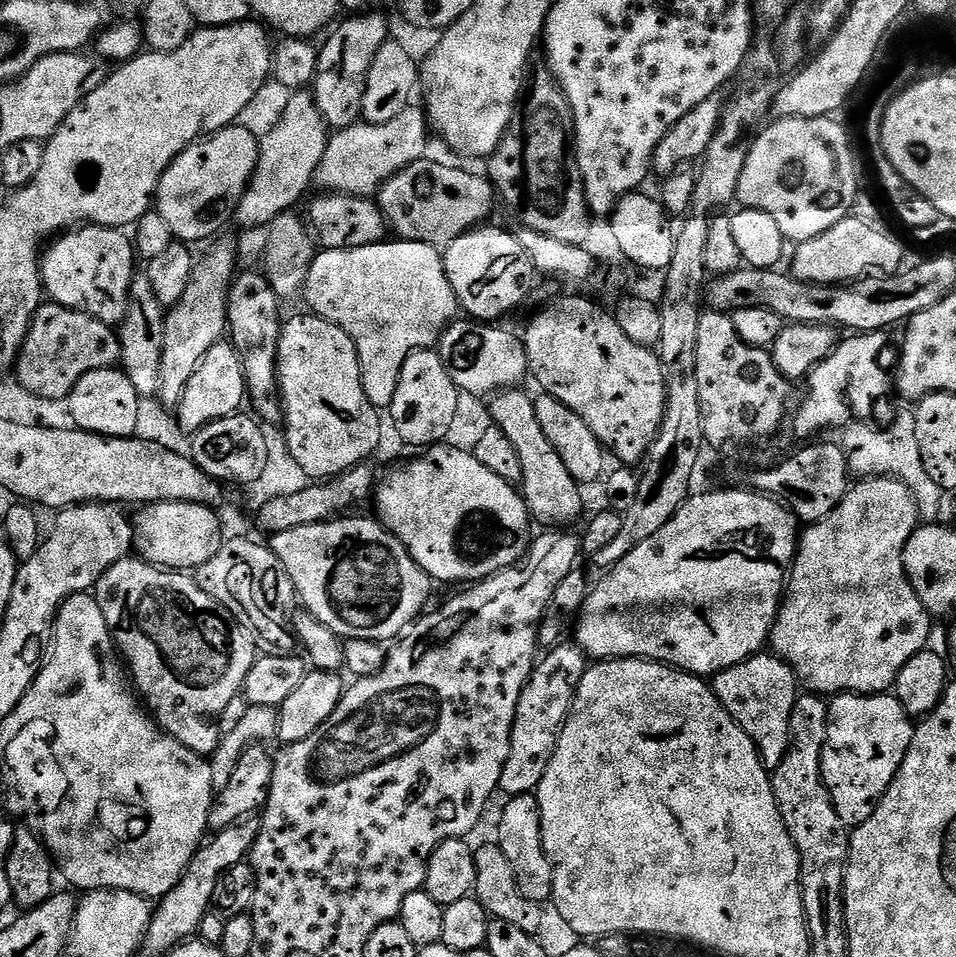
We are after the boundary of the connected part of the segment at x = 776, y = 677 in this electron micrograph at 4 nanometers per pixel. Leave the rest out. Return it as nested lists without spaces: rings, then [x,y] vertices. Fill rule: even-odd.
[[[757,654],[711,677],[710,687],[722,706],[757,746],[764,767],[775,770],[788,752],[790,714],[798,695],[794,670],[775,654]],[[797,688],[797,689],[796,689]]]

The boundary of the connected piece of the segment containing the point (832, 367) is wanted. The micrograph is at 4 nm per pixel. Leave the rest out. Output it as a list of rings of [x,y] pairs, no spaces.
[[[869,332],[867,334],[852,334],[849,335],[849,340],[841,339],[839,343],[837,343],[836,347],[832,349],[831,354],[828,355],[826,359],[824,359],[821,364],[817,364],[815,368],[812,369],[811,372],[808,373],[806,377],[806,385],[808,384],[808,393],[804,396],[804,401],[800,404],[800,409],[796,412],[796,436],[800,440],[807,441],[809,438],[807,436],[812,436],[815,432],[824,432],[827,428],[836,428],[835,430],[840,430],[845,427],[849,423],[850,417],[848,417],[848,404],[852,407],[852,412],[854,415],[853,417],[856,418],[872,418],[872,415],[876,412],[876,407],[879,406],[880,403],[883,402],[884,399],[888,396],[888,388],[890,392],[890,376],[884,373],[884,368],[880,365],[880,355],[884,352],[884,347],[887,346],[888,340],[887,335],[884,332]]]

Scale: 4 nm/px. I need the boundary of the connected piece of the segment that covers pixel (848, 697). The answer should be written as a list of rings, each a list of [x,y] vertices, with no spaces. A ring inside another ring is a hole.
[[[845,692],[829,703],[822,778],[844,824],[866,822],[878,810],[906,758],[913,731],[913,721],[895,695],[856,696]]]

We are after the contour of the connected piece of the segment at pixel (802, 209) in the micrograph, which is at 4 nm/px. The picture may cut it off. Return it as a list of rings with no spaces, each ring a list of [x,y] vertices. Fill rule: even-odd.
[[[827,116],[776,118],[772,121],[773,124],[769,123],[752,141],[746,166],[742,166],[742,178],[738,178],[736,200],[743,207],[770,214],[770,218],[778,222],[778,230],[782,230],[785,241],[818,238],[818,234],[830,230],[830,226],[842,222],[842,218],[853,211],[852,203],[856,200],[856,160],[852,157],[848,132],[836,118]]]

